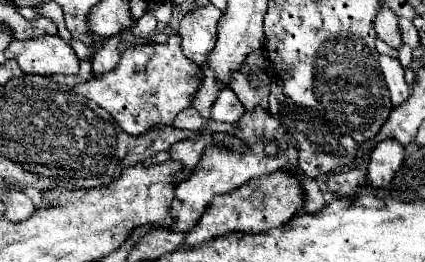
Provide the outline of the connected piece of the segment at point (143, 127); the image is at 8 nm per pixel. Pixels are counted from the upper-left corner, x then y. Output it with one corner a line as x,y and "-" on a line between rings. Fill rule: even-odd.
173,33
161,45
133,45
125,49
115,71
105,73
103,77
93,77
83,85
75,85
73,91
99,103
127,133
141,135
157,125
173,125
177,113
191,107
191,99
199,85
201,71
183,55
179,35

